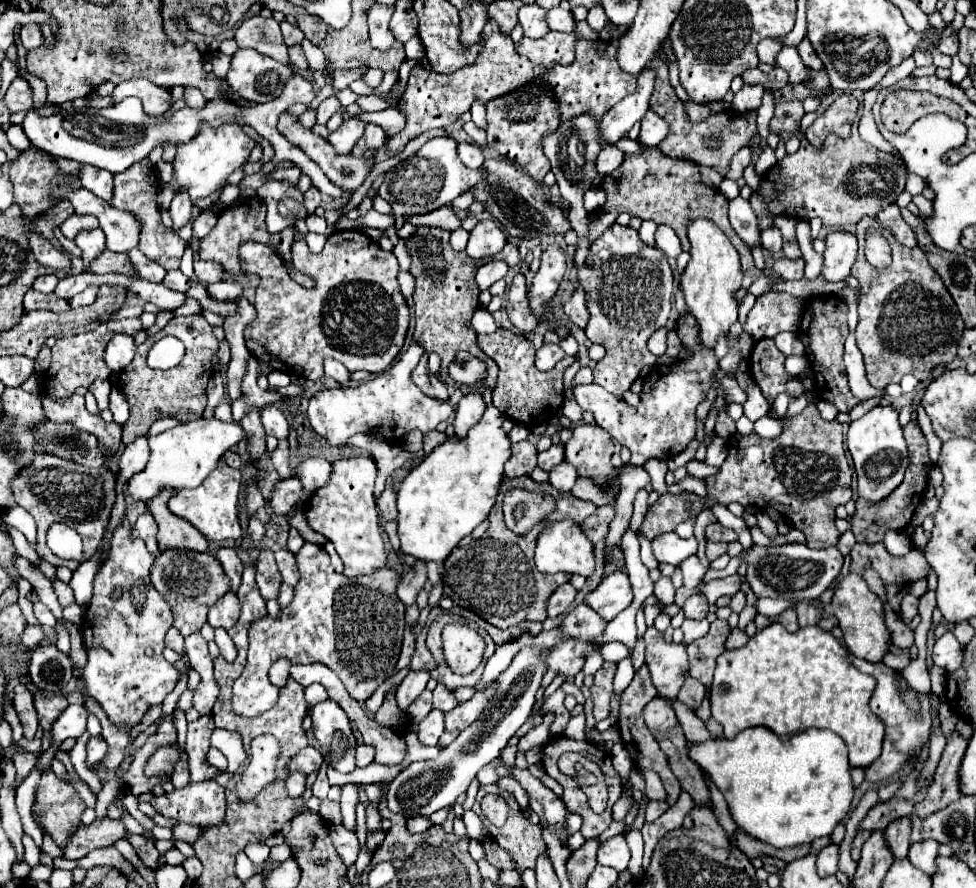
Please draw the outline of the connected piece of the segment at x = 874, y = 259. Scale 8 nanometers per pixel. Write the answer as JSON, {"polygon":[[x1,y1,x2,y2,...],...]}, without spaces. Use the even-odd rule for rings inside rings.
{"polygon":[[871,228,867,232,867,260,877,268,891,264,891,246,879,232]]}

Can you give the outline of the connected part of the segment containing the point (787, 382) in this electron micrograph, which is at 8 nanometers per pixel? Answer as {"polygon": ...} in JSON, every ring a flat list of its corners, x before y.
{"polygon":[[761,340,755,344,749,356,749,372,755,384,761,388,763,396,775,398,779,392,787,392,791,396,801,396,803,386,801,380,789,376,783,368,785,356,777,350,773,340]]}

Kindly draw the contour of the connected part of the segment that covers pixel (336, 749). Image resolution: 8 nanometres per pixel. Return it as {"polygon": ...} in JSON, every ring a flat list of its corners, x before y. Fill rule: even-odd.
{"polygon":[[331,700,313,706,313,732,321,744,323,760,331,764,331,756,343,756,349,748,357,746,353,728,345,712]]}

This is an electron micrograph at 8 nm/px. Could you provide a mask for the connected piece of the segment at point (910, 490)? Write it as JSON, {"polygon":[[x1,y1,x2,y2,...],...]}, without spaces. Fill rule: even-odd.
{"polygon":[[911,420,905,426,903,432,905,432,905,440,907,440,907,446,909,446,909,466,907,466,907,472,905,472,905,480,879,506,871,506,869,502,863,502,861,498,855,500,855,514,849,518,849,522,851,522,853,534,859,542,867,542,867,544,883,542,883,534,887,530,903,530,911,522,911,516,913,516,915,508,923,500,923,492,927,488,927,478,929,478,929,472,933,468,933,462,927,454,927,438,925,438,923,430,919,428,919,424,915,420]]}

